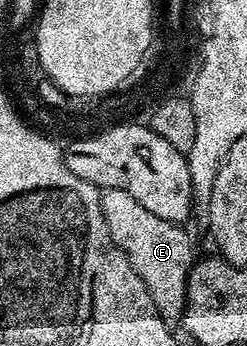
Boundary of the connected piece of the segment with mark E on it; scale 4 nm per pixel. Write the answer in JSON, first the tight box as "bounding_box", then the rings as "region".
{"bounding_box":[100,189,194,322],"region":[[[107,189],[100,197],[100,205],[110,238],[124,251],[138,278],[146,282],[146,290],[150,290],[160,317],[169,322],[179,321],[184,314],[188,275],[194,263],[192,240],[183,232],[185,229],[166,218],[158,218],[158,214],[150,214],[150,210],[130,198],[126,190]]]}

